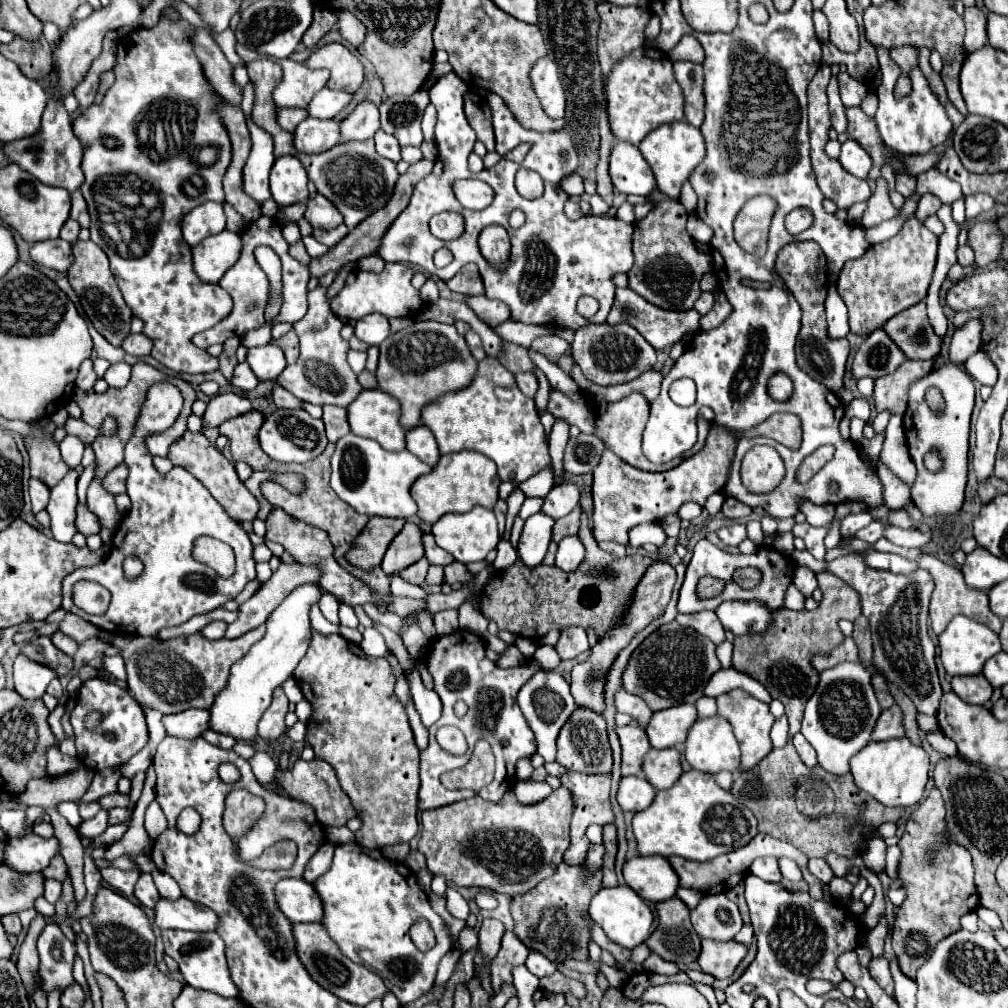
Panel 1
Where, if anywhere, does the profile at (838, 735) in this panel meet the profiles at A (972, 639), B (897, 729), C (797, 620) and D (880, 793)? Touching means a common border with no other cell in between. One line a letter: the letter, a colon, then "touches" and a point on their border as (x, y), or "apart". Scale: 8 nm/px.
A: apart
B: touches (875, 724)
C: touches (806, 701)
D: touches (856, 753)

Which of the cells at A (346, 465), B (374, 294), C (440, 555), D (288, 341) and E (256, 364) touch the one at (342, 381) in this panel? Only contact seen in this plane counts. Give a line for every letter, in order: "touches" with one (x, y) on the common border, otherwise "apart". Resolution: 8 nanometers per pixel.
A: apart
B: touches (333, 314)
C: apart
D: touches (298, 347)
E: touches (281, 372)

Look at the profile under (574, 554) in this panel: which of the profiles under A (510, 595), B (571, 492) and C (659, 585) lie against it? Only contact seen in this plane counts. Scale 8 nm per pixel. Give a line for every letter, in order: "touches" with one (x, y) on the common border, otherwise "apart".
A: touches (581, 560)
B: apart
C: apart

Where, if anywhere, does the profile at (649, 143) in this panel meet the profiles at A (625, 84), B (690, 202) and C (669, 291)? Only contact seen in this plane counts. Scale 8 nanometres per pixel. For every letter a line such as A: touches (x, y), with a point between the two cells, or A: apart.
A: touches (657, 127)
B: touches (681, 187)
C: touches (669, 197)

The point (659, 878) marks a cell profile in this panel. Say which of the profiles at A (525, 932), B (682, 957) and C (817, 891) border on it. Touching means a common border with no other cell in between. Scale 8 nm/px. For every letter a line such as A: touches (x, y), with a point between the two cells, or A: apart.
A: apart
B: touches (665, 899)
C: touches (674, 871)

